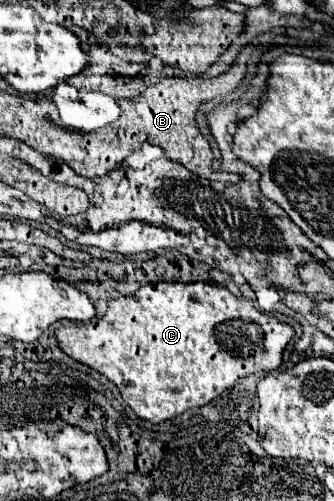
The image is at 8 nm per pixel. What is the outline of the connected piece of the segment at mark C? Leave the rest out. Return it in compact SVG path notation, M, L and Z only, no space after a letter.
M156 282L156 284L146 284L142 286L136 294L132 296L122 296L116 300L108 302L108 310L102 318L92 318L90 322L64 322L58 330L56 330L56 340L58 340L58 348L68 354L70 358L74 358L76 362L100 372L102 376L106 376L110 382L114 382L124 398L124 402L136 412L138 418L148 420L152 424L160 424L164 420L174 420L176 416L180 416L182 412L190 410L190 408L200 408L206 406L210 400L214 400L218 394L222 394L226 388L230 388L238 378L254 374L258 370L274 370L280 366L282 362L282 352L286 348L286 344L294 338L294 330L288 324L282 324L280 320L276 320L274 316L262 314L254 308L254 304L246 298L238 298L232 292L228 292L224 286L216 286L216 284L204 284L204 282L192 282L192 284L182 284L182 282Z

